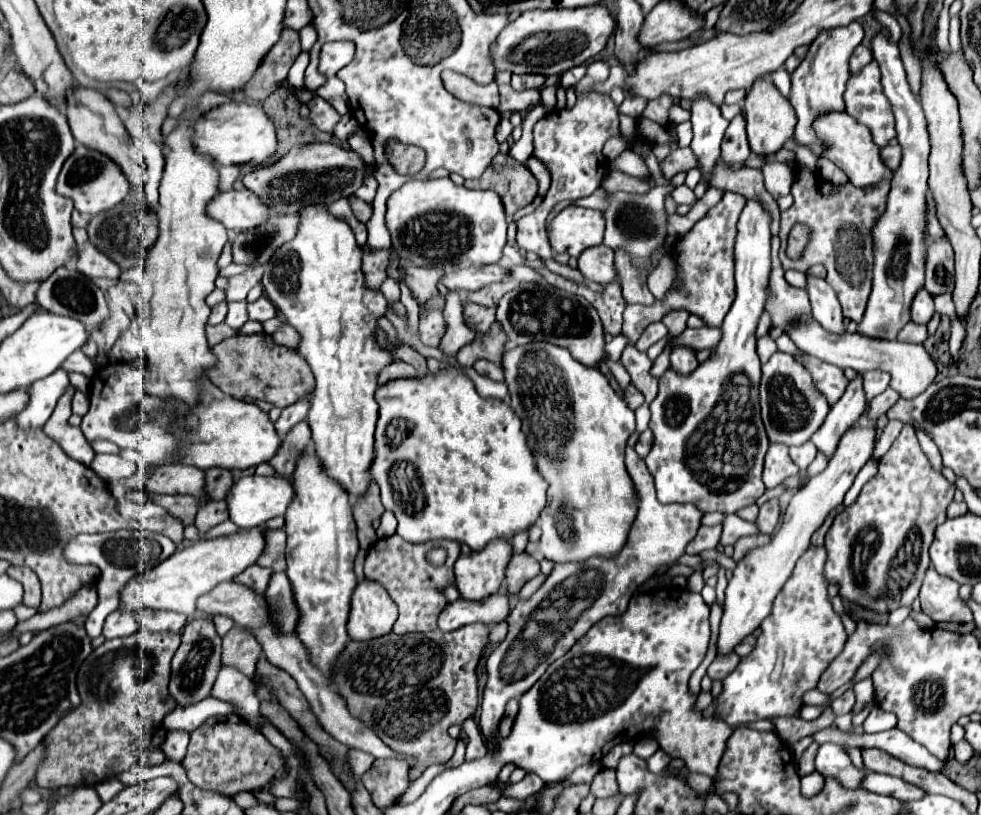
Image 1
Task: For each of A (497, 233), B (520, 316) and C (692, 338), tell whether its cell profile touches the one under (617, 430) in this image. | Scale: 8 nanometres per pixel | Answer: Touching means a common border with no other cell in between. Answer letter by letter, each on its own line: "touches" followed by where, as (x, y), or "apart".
A: apart
B: touches (556, 345)
C: apart

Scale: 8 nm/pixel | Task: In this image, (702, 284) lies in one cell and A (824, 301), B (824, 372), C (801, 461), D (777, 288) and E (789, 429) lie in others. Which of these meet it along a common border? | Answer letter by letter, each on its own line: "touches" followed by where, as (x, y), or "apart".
A: apart
B: apart
C: apart
D: apart
E: apart

